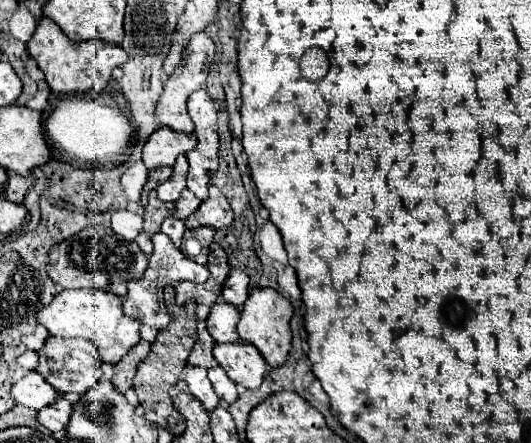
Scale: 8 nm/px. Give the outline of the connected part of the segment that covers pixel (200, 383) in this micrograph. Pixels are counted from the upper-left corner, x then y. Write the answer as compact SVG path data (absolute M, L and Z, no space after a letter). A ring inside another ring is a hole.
M186 366L184 380L186 380L190 392L202 402L202 406L206 408L206 412L212 412L214 408L218 408L220 398L214 394L214 388L210 386L210 380L206 376L206 368Z

